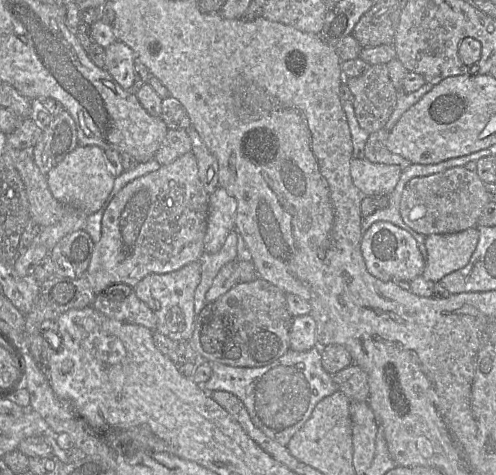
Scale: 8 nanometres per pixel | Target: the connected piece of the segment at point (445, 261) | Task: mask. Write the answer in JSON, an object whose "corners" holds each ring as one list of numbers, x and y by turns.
{"corners":[[478,228,453,234,433,234,425,238,427,260,422,277,434,283,465,267,479,241]]}

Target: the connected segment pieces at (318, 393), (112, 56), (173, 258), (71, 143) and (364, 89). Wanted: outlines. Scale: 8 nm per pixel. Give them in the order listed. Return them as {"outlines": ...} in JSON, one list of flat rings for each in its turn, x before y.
{"outlines":[[[321,347,307,351,288,350,276,361,262,367,233,367,218,362,208,362,212,373,203,384,208,392,226,391,245,405,253,424,266,436,287,446,292,436,309,419,315,406,338,390,333,376,322,367]],[[120,40,105,48,105,70,123,89,130,92,135,79,134,61,134,52]],[[188,152,174,162,161,165,149,174,125,185,112,199,102,217,101,238,94,244,92,257,86,271,95,295,116,289,134,288,149,274,165,274,199,261,204,252,207,228,209,194,198,176,198,163,194,153]],[[67,110,54,116,38,143,33,158,39,170,46,174,79,145,74,119]],[[386,64,370,65,362,75,344,78,353,94,353,107,361,128,368,133,385,128,399,91,389,77]]]}

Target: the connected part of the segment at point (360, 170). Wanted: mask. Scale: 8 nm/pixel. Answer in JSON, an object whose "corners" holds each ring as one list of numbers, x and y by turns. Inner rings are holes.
{"corners":[[352,158,350,174,363,196,389,195,396,187,402,169,396,165,372,163,365,158]]}

